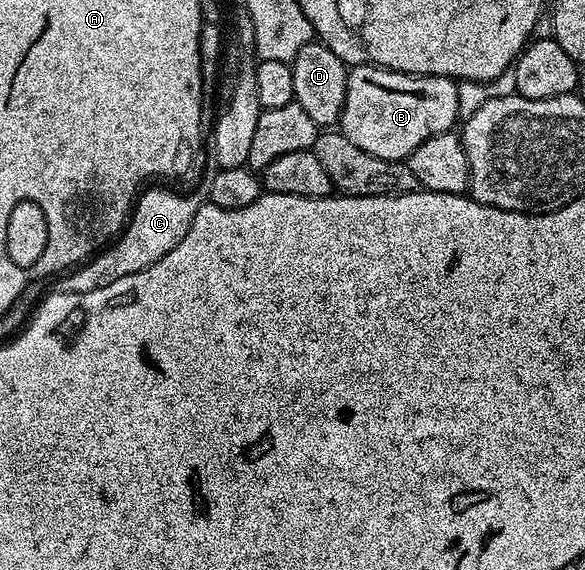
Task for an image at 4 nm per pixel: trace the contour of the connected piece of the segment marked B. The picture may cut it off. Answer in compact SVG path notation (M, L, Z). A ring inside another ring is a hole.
M358 64L348 69L339 130L351 142L355 142L359 150L367 150L367 154L375 154L375 158L405 162L415 149L427 142L427 138L450 131L453 123L458 123L458 110L457 84L448 76L408 76L389 68L378 68L375 64Z

